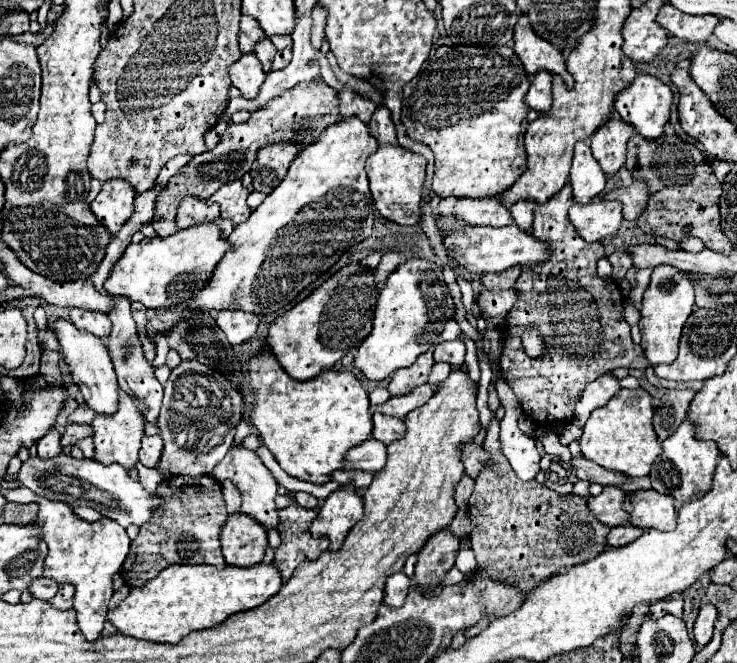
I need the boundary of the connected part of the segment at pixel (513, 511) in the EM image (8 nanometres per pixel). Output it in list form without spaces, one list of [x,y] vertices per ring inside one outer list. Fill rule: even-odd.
[[[494,418],[486,440],[484,440],[484,450],[488,452],[488,464],[480,470],[480,474],[474,478],[474,492],[468,500],[468,516],[472,522],[472,532],[470,532],[470,544],[476,554],[478,568],[494,576],[496,580],[516,586],[520,592],[530,592],[540,580],[548,578],[554,572],[568,570],[576,564],[588,562],[602,554],[608,546],[606,536],[610,528],[596,520],[596,516],[590,512],[586,498],[576,496],[576,494],[558,494],[550,490],[548,486],[538,484],[536,480],[518,480],[516,474],[512,472],[508,460],[502,454],[500,440],[498,440],[498,420]]]

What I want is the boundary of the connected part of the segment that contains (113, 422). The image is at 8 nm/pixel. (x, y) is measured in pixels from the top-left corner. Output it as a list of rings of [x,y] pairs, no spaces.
[[[120,390],[120,402],[118,402],[118,412],[114,414],[96,414],[96,418],[92,420],[92,428],[94,428],[94,460],[102,462],[102,464],[112,464],[118,462],[124,468],[134,468],[134,464],[138,462],[138,450],[140,450],[140,438],[144,436],[144,416],[138,410],[136,402],[132,400],[132,396],[128,396],[126,392]]]

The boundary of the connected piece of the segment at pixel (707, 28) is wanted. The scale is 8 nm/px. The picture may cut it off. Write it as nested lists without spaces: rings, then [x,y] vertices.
[[[664,4],[656,20],[672,36],[678,36],[680,40],[688,40],[688,42],[706,42],[708,36],[714,32],[716,24],[720,22],[720,18],[712,14],[706,14],[706,16],[684,14],[672,4]]]

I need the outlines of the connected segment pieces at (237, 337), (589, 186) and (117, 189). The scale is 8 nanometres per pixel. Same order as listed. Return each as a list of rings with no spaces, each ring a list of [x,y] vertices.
[[[222,310],[216,318],[216,324],[226,334],[230,344],[242,344],[254,336],[258,316],[244,310]]]
[[[584,140],[574,146],[570,184],[574,190],[574,200],[578,204],[588,204],[604,190],[606,184],[606,174],[602,172],[598,160],[592,156],[588,142]]]
[[[106,180],[90,208],[100,224],[104,224],[110,234],[116,234],[132,214],[134,198],[136,190],[126,180]]]

